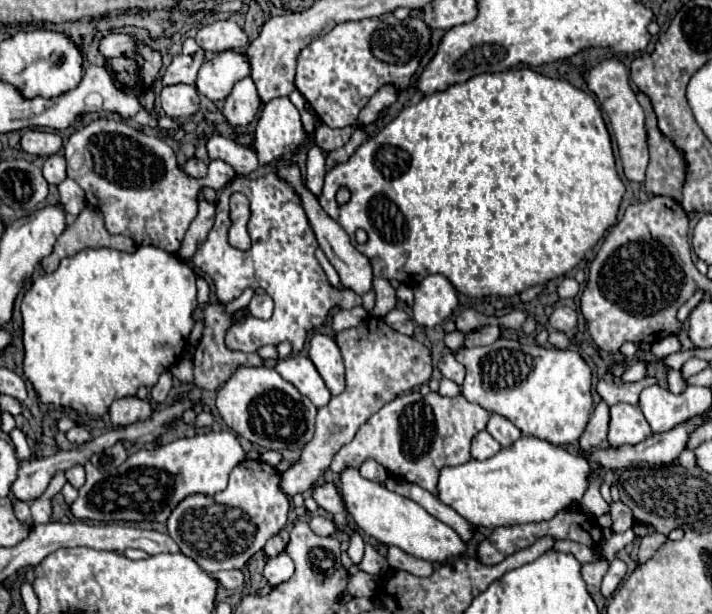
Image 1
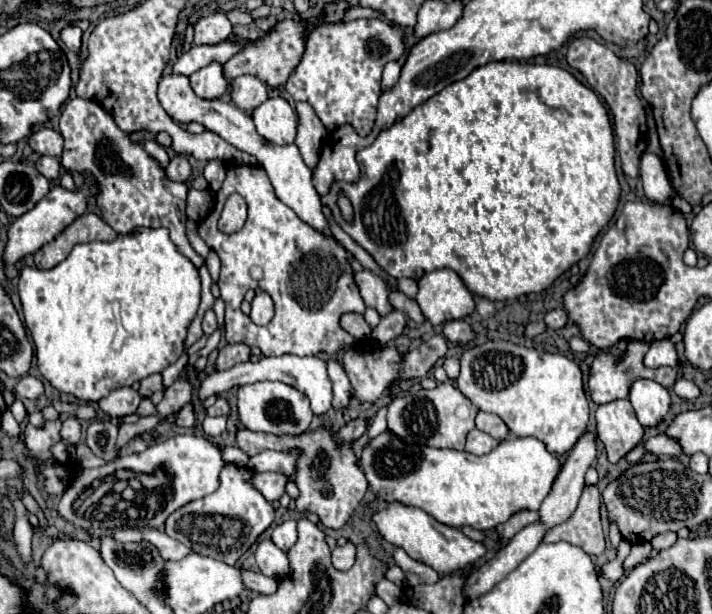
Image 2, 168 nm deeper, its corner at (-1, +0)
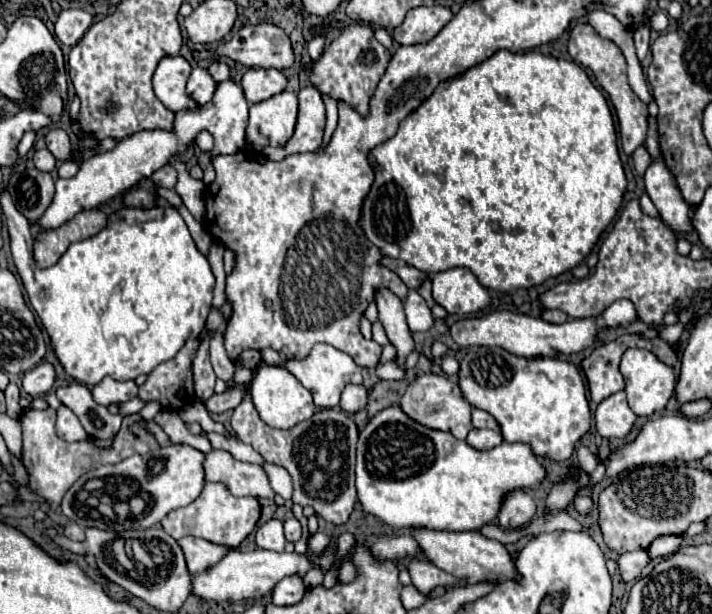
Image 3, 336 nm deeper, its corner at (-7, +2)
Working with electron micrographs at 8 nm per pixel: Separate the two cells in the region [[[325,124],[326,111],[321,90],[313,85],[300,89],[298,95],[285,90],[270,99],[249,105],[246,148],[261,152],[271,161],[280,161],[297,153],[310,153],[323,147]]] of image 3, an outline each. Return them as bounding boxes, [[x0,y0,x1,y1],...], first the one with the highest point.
[[261,85,326,161],[246,90,298,152]]

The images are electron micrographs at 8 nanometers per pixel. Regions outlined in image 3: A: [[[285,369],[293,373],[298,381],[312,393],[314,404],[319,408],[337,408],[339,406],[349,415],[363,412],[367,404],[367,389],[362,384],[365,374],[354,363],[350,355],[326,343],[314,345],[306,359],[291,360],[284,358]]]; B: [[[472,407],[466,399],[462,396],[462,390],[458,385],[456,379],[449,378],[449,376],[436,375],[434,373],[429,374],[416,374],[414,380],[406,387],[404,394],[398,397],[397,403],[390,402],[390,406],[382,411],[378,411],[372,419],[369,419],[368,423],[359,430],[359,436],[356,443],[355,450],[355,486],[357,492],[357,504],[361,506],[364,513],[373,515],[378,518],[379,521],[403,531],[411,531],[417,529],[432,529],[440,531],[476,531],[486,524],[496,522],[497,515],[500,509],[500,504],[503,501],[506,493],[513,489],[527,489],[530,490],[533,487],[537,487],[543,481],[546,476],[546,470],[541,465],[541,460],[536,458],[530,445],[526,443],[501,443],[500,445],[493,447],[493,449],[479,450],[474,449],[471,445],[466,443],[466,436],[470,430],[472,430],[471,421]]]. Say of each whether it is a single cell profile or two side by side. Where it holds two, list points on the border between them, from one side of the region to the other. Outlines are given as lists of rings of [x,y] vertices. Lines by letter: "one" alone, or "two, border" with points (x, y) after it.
A: two, border (362, 385), (348, 384), (341, 393), (339, 405)
B: two, border (397, 402), (409, 416), (421, 424), (430, 428), (451, 432), (456, 437), (464, 440)

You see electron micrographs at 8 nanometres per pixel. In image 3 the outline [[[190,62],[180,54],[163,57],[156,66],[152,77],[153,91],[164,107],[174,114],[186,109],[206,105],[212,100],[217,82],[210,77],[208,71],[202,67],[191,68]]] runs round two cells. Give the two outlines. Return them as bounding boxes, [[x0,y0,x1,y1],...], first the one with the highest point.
[[152,54,199,114],[186,67,217,106]]

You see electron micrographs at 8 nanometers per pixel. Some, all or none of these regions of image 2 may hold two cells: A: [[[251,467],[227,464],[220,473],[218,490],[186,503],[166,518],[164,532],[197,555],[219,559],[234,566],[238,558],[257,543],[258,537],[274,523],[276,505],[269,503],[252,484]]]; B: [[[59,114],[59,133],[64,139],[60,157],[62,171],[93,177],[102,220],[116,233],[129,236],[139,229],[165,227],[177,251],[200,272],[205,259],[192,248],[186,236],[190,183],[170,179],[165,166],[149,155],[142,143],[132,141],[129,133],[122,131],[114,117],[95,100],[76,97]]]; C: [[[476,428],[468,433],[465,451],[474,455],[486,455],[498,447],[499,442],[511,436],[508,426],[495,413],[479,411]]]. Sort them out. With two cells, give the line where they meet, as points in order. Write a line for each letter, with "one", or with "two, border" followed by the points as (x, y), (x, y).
A: one
B: one
C: two, border (476, 428), (487, 432), (499, 441)

